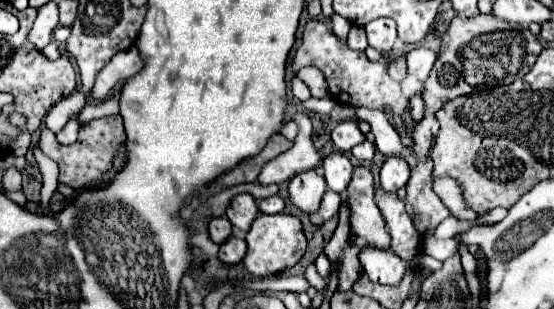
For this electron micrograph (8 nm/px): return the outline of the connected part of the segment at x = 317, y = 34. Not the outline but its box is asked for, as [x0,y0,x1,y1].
[292,18,408,116]

